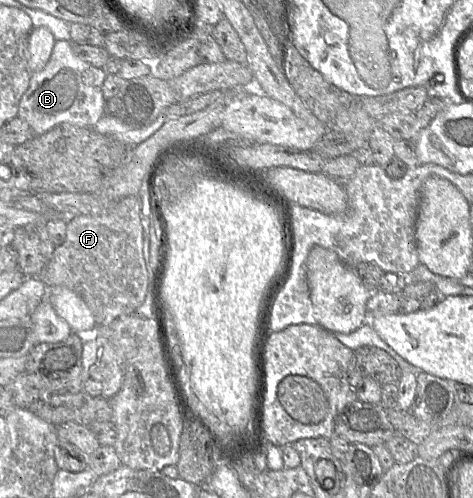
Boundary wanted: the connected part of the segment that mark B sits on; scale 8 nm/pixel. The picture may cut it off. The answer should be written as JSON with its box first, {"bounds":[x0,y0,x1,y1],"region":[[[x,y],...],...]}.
{"bounds":[18,40,106,136],"region":[[[56,40],[45,67],[31,74],[29,87],[19,103],[18,116],[31,126],[35,136],[45,134],[62,123],[93,128],[104,114],[102,86],[106,77],[104,69],[75,55],[71,41]]]}

